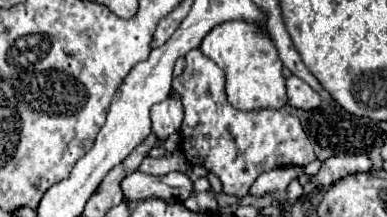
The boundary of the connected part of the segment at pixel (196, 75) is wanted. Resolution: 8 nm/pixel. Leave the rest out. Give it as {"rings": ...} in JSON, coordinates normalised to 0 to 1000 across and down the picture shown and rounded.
{"rings":[[[504,221],[478,276],[483,304],[473,341],[447,369],[442,406],[442,433],[468,452],[478,516],[463,599],[473,645],[468,700],[488,756],[530,765],[566,811],[581,894],[628,912],[643,894],[643,857],[669,802],[721,765],[793,765],[814,737],[809,673],[767,535],[742,525],[736,507],[664,507],[633,525],[592,479],[581,433],[581,332],[545,267]]]}

